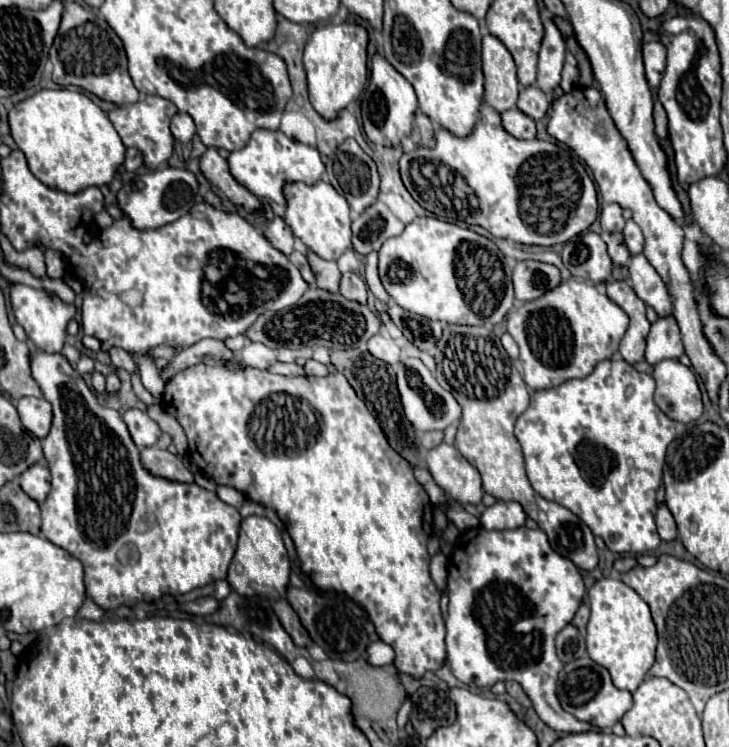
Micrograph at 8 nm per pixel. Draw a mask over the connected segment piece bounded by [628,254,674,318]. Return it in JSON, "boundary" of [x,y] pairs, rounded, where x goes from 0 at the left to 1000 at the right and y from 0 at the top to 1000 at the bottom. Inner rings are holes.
{"boundary":[[[883,340],[867,343],[861,361],[864,361],[864,372],[867,372],[867,386],[875,394],[875,399],[886,410],[894,410],[905,426],[922,423],[925,399],[922,399],[919,388],[914,386],[914,378],[908,375],[908,369],[886,348],[886,343]]]}

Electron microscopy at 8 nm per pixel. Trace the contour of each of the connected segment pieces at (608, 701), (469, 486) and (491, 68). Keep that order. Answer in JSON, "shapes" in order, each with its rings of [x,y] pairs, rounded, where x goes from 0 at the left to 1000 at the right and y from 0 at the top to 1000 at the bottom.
{"shapes":[[[[807,878],[785,884],[771,894],[765,908],[765,937],[776,953],[826,977],[840,975],[867,948],[867,929],[861,924],[848,924],[837,910],[834,897]]],[[[606,592],[584,608],[584,627],[595,645],[634,675],[658,675],[661,643],[656,629],[617,594]]],[[[672,46],[661,51],[661,96],[664,137],[669,137],[683,150],[705,145],[713,120],[705,80],[697,64],[680,48]]]]}

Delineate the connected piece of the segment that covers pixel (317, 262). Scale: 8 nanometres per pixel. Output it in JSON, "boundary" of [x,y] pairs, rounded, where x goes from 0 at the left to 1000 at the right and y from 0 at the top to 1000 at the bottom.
{"boundary":[[[422,337],[422,348],[425,348],[425,356],[431,359],[436,386],[450,388],[450,391],[464,391],[466,369],[469,369],[464,361],[464,353],[458,348],[442,348],[431,337]]]}

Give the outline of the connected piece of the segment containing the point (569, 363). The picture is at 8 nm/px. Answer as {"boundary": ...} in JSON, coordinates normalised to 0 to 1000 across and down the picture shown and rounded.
{"boundary":[[[785,372],[779,378],[771,378],[765,386],[760,386],[760,391],[749,391],[749,396],[733,404],[713,407],[697,423],[697,444],[702,447],[702,452],[713,466],[711,482],[716,490],[719,511],[733,522],[749,522],[768,517],[771,511],[785,506],[804,506],[820,485],[840,479],[859,444],[859,420],[831,394],[823,394],[818,383]]]}

